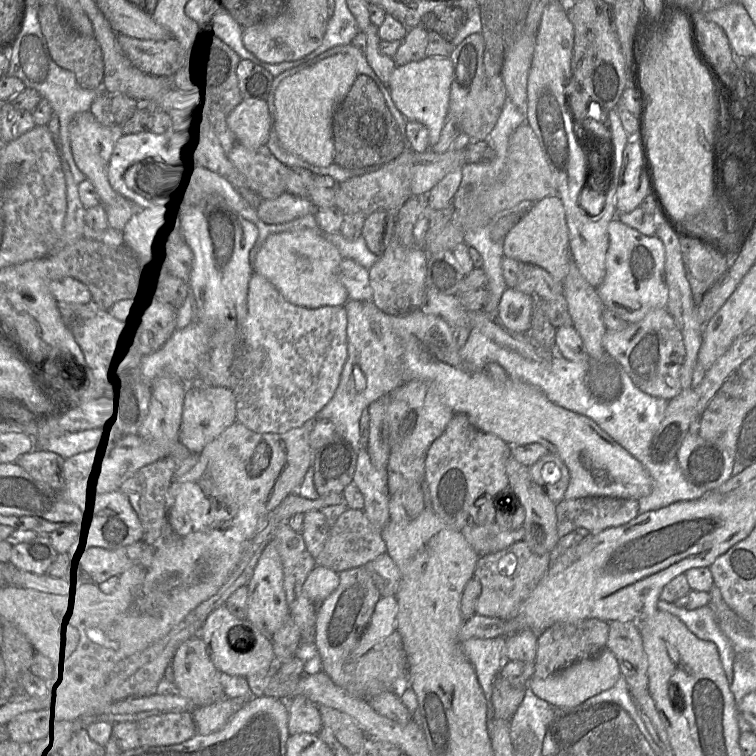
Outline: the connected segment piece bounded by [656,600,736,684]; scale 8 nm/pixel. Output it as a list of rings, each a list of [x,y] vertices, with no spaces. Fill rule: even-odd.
[[[658,600],[656,607],[657,610],[676,616],[699,639],[714,643],[723,671],[729,684],[731,684],[736,650],[729,638],[720,629],[714,611],[708,605],[694,610],[686,610],[676,606],[674,602],[664,600]]]

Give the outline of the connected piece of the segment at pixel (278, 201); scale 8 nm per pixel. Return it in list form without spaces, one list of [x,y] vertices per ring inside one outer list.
[[[283,193],[273,200],[263,200],[257,207],[257,215],[266,224],[282,224],[311,214],[314,209],[307,198]]]

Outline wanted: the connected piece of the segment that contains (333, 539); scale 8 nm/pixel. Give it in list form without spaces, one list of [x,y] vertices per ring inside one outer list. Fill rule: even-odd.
[[[348,508],[331,526],[330,537],[315,564],[342,572],[364,566],[383,553],[386,553],[386,544],[382,529],[373,525],[362,510]]]

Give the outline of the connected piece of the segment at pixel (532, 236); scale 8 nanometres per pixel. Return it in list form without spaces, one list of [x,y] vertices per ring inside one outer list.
[[[548,196],[535,202],[531,209],[512,226],[502,244],[505,257],[541,267],[555,280],[563,281],[572,261],[565,210],[559,197]]]

